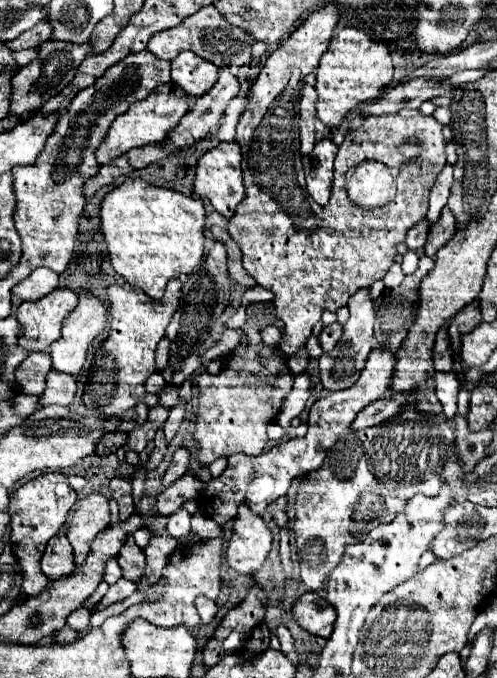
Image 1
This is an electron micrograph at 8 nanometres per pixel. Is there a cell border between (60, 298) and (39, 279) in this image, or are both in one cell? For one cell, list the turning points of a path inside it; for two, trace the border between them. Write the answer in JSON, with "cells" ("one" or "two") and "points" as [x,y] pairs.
{"cells":"two","points":[[15,309],[24,302],[35,302],[36,300],[43,298],[44,296],[46,296],[46,294],[53,292],[58,287]]}

